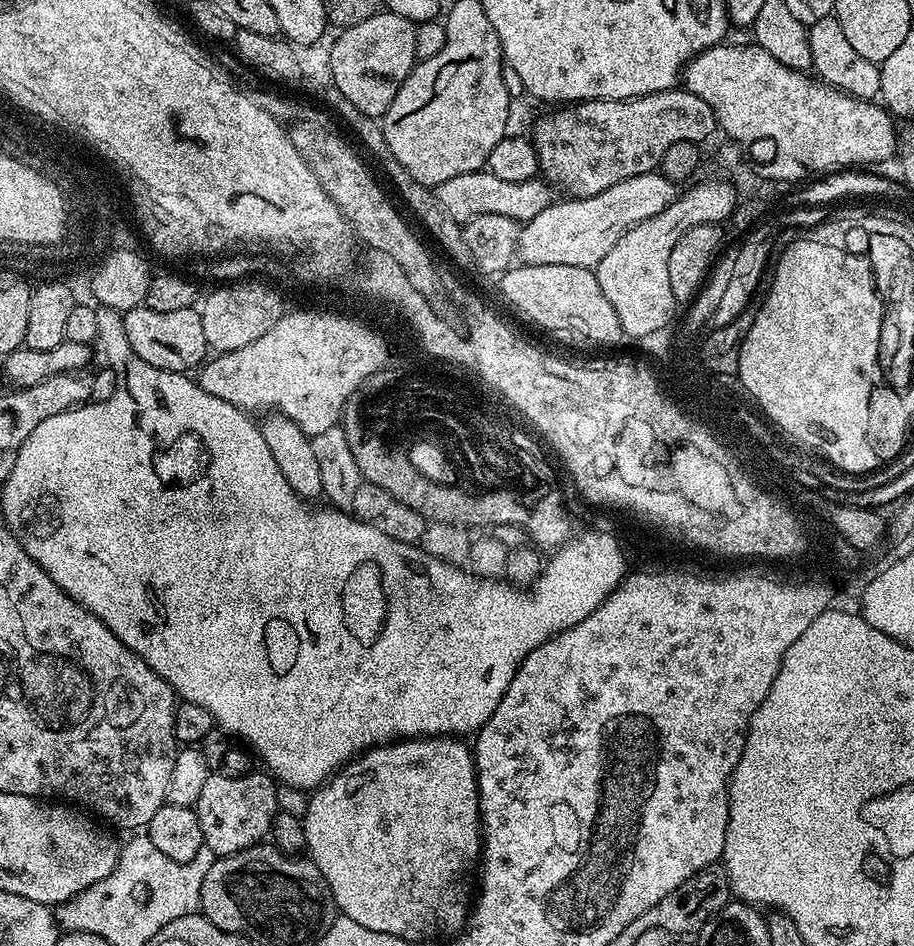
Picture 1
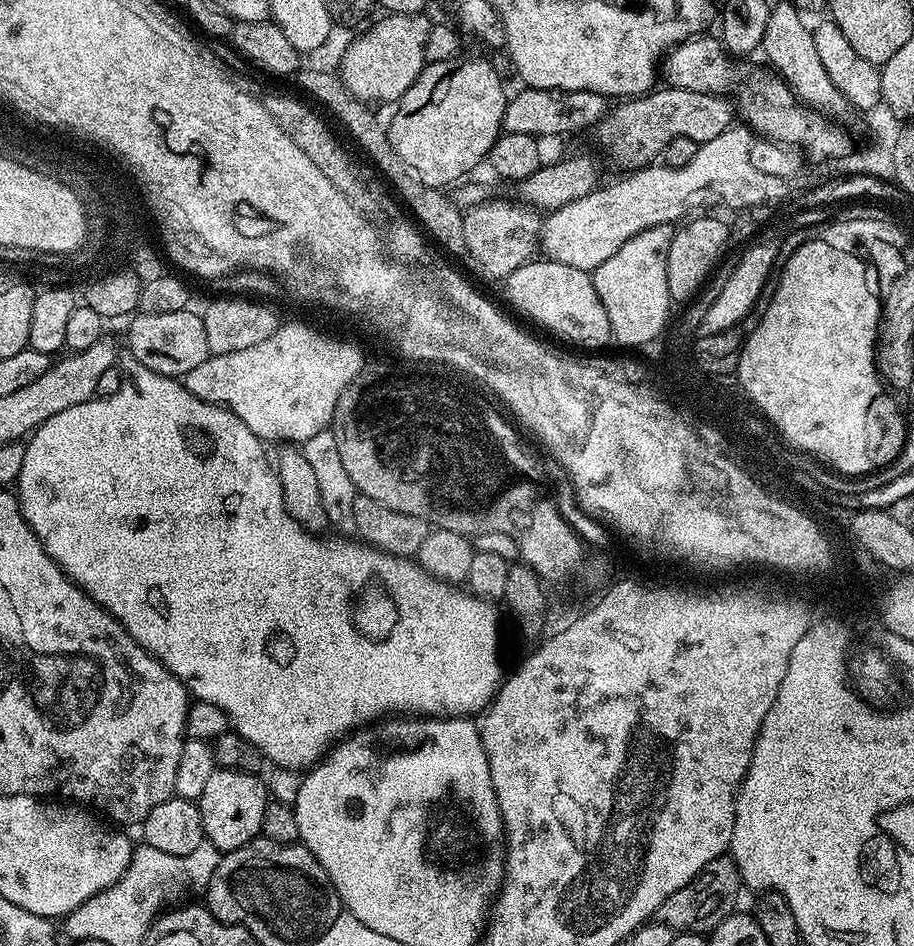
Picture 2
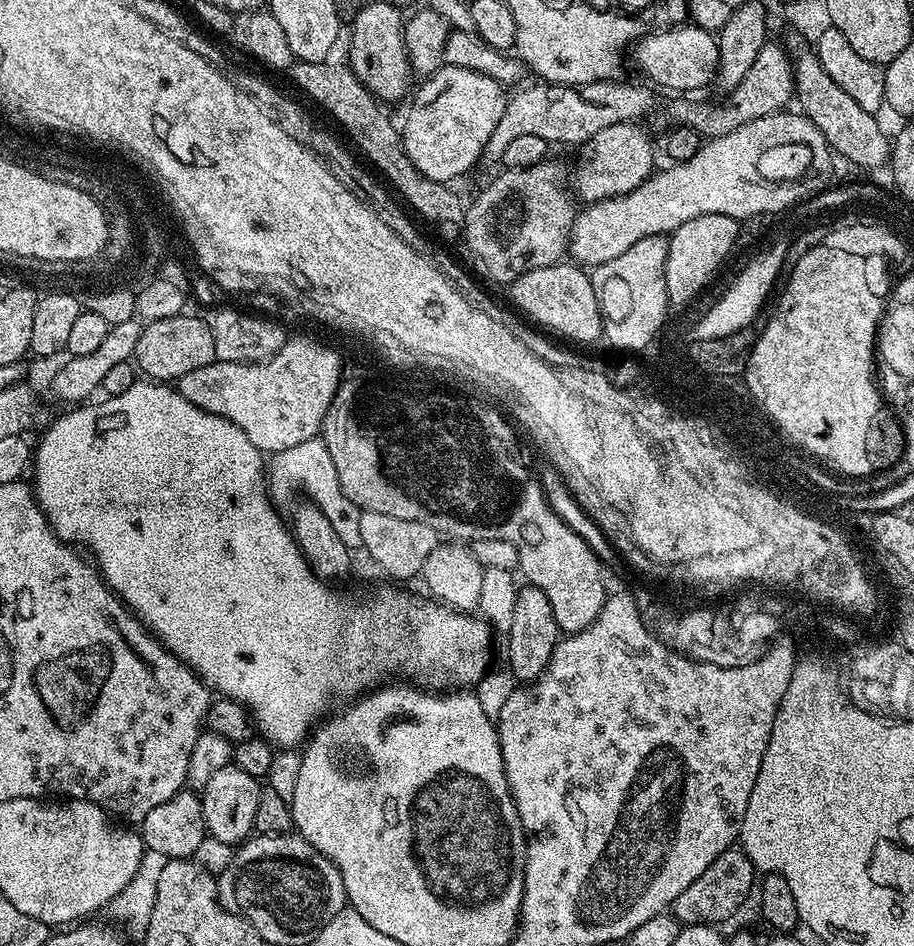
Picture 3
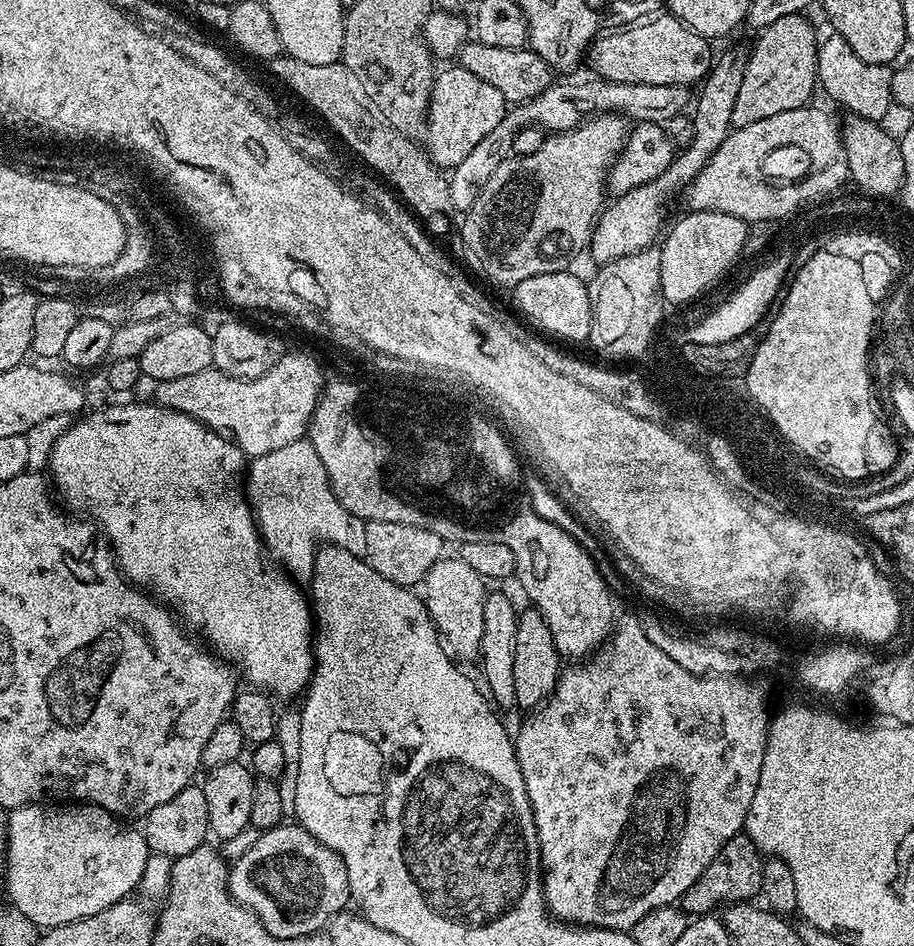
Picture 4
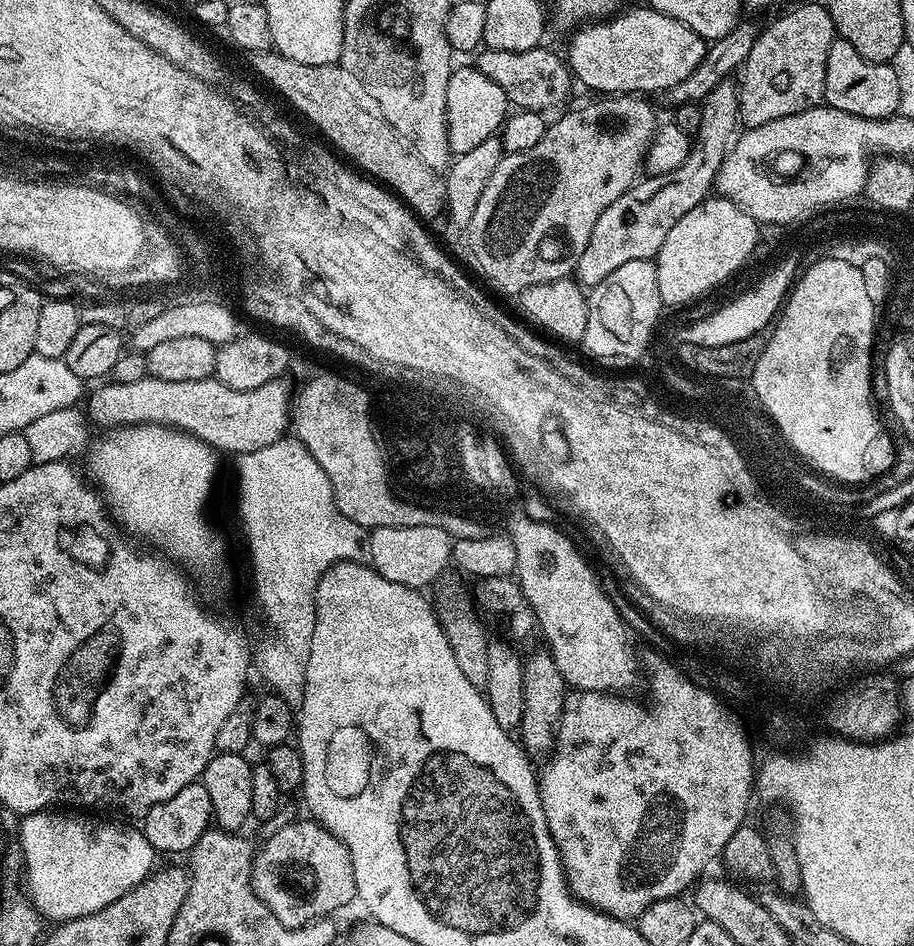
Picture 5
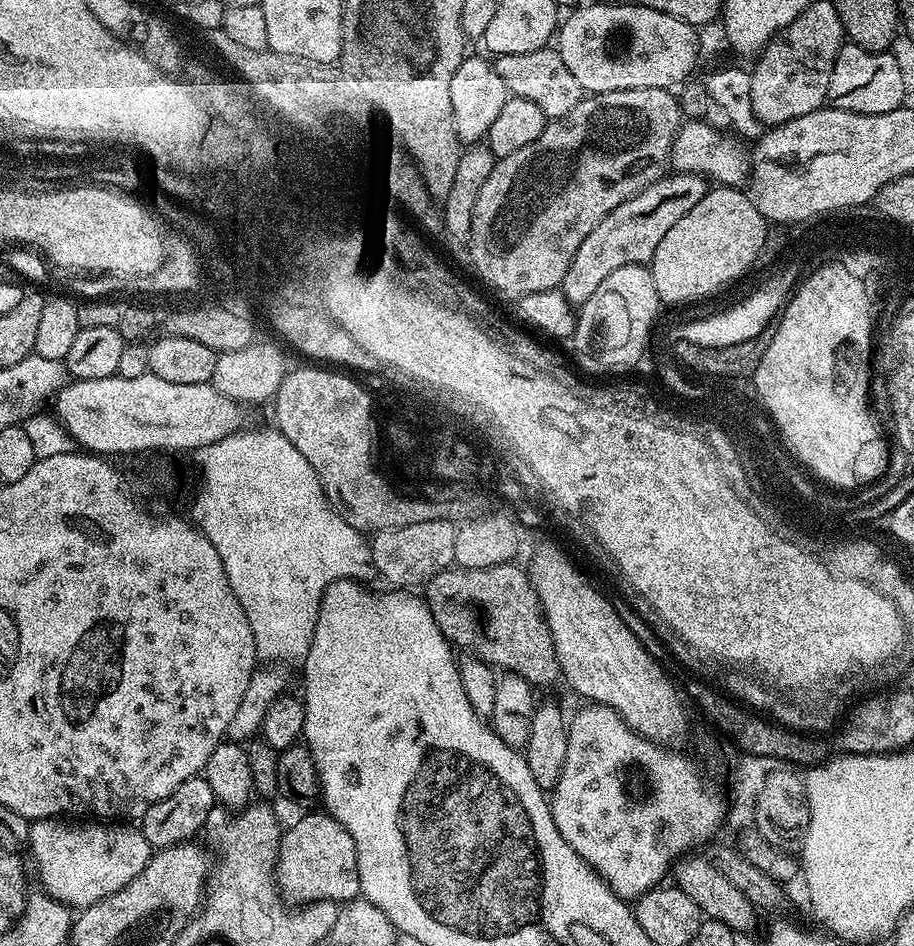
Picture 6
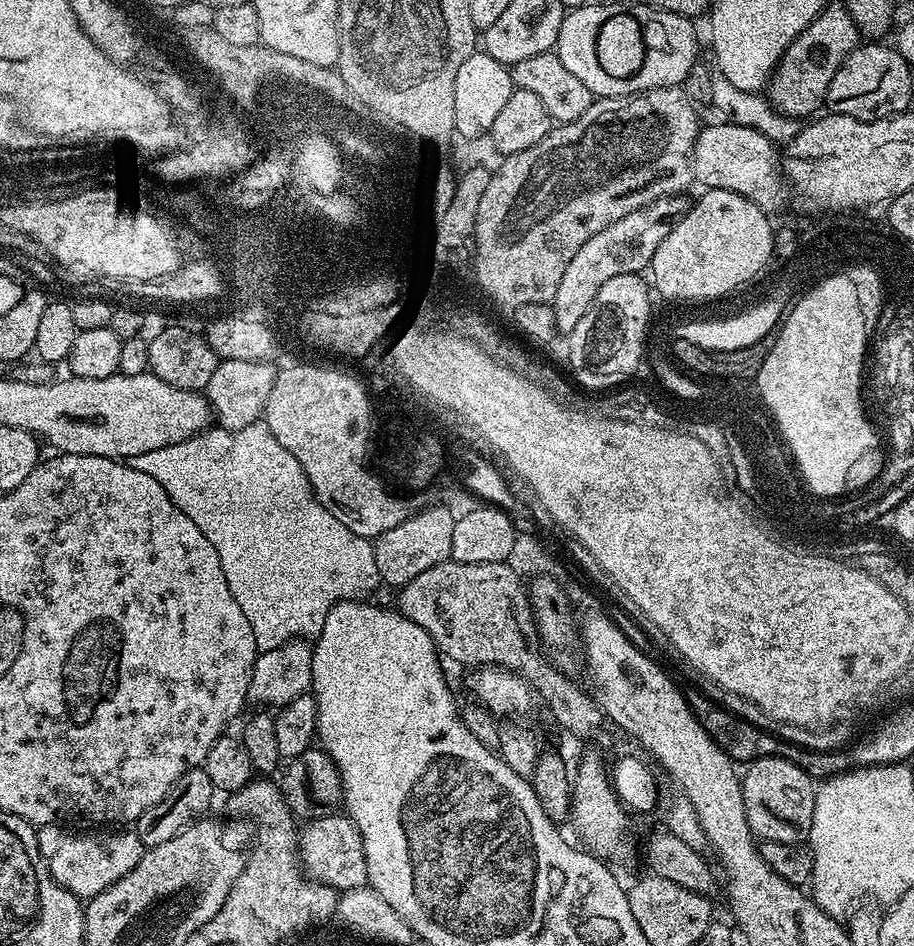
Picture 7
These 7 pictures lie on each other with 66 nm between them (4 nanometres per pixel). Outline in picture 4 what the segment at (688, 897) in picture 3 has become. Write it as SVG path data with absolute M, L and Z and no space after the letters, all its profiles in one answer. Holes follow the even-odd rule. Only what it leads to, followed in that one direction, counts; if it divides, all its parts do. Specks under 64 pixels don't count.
M746 834L730 838L730 842L726 842L714 862L706 866L702 878L698 878L698 882L694 882L694 886L690 886L690 890L686 890L686 894L680 897L679 907L683 908L689 917L695 918L715 913L716 907L719 909L721 906L748 902L759 897L764 861L765 857Z

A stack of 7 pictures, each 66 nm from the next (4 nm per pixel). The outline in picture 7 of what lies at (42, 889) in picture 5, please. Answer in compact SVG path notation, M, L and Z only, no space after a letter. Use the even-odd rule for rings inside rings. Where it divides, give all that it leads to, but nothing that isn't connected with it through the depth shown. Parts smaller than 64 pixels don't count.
M45 824L37 831L36 837L52 877L63 888L81 898L97 896L118 882L118 878L138 866L146 850L132 830L69 830L59 824Z

